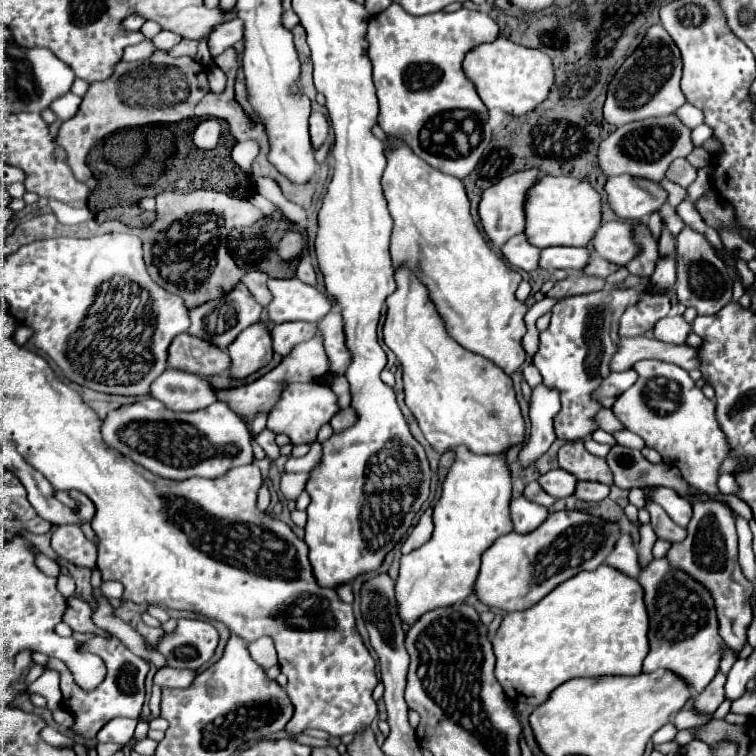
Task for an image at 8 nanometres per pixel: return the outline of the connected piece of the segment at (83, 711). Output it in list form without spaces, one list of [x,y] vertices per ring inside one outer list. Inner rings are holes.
[[[117,637],[103,639],[105,651],[101,651],[101,657],[107,663],[107,677],[105,681],[91,691],[83,691],[77,683],[65,663],[50,658],[45,669],[55,669],[60,675],[60,690],[63,693],[63,707],[73,715],[73,727],[69,731],[73,735],[79,735],[83,739],[93,739],[97,731],[103,727],[103,723],[115,719],[115,717],[133,717],[137,719],[141,715],[143,699],[145,699],[145,675],[149,673],[149,663],[141,657],[133,655]]]

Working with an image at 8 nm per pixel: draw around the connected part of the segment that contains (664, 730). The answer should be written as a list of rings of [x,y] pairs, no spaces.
[[[666,724],[662,728],[660,728],[657,732],[652,736],[652,742],[654,744],[666,743],[674,739],[678,730],[674,728],[674,725]]]

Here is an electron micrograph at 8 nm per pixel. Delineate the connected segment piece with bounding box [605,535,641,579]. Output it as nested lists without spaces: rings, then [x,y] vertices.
[[[621,535],[619,541],[615,543],[611,555],[607,555],[605,559],[605,565],[609,567],[615,567],[617,571],[637,579],[639,577],[639,565],[637,565],[637,549],[633,547],[631,543],[631,537],[629,535]]]

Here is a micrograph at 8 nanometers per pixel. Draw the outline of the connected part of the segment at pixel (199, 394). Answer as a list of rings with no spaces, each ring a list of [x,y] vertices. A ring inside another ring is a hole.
[[[167,369],[153,381],[151,395],[171,411],[203,409],[217,399],[217,391],[211,381],[171,369]]]

